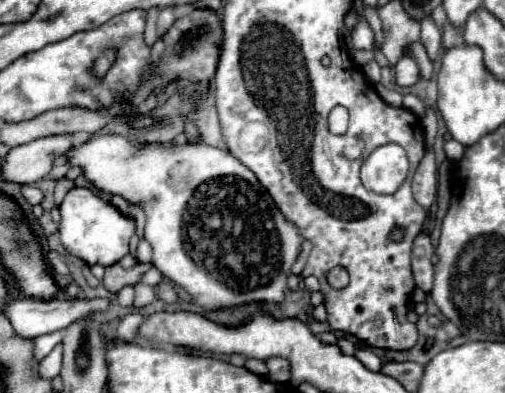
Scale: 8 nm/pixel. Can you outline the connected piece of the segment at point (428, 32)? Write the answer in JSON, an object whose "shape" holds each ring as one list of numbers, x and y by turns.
{"shape":[[425,16,421,20,421,44,427,48,427,54,431,60,435,60,439,48,441,48,441,32,435,26,431,16]]}

